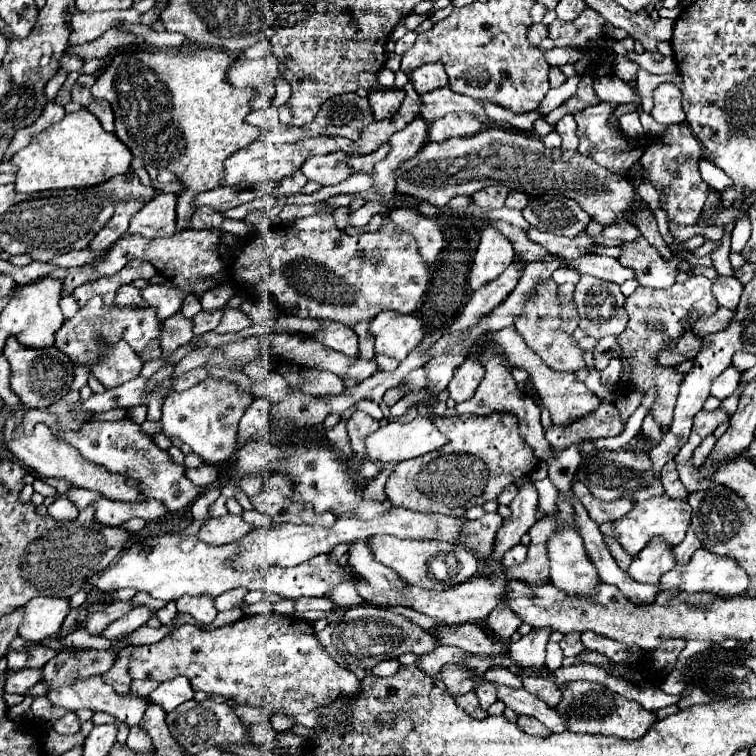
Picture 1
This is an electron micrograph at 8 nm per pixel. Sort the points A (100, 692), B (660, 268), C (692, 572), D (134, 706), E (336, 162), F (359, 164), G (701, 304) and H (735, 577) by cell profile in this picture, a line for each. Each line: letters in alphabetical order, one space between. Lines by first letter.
A D
B
C H
E
F
G

